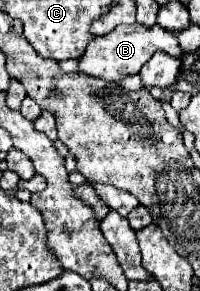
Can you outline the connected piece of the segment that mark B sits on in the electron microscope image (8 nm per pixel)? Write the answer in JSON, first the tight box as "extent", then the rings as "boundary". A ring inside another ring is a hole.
{"extent":[79,23,181,83],"boundary":[[[139,23],[119,25],[107,35],[93,37],[93,41],[87,45],[85,53],[79,59],[79,71],[85,75],[93,75],[93,77],[101,77],[101,79],[119,83],[123,77],[127,77],[131,73],[139,73],[141,67],[147,63],[147,59],[151,59],[151,55],[159,49],[167,51],[169,55],[181,55],[177,37],[171,35],[171,31],[161,29],[159,25],[153,25],[153,27],[145,27]]]}

